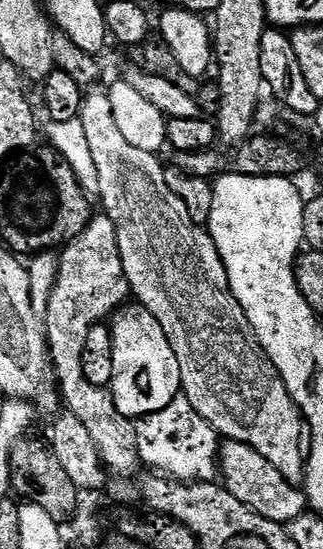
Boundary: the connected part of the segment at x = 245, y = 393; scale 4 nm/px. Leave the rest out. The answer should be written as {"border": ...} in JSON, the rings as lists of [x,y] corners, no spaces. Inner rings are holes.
{"border":[[[91,89],[84,94],[83,107],[79,110],[78,118],[79,124],[85,129],[85,137],[89,140],[93,161],[97,164],[97,177],[99,178],[97,195],[98,198],[103,198],[102,210],[110,217],[117,229],[117,249],[121,253],[121,265],[125,269],[125,277],[129,281],[134,298],[139,298],[136,299],[138,306],[146,307],[149,313],[153,313],[153,317],[157,317],[161,329],[165,329],[165,337],[169,337],[169,345],[173,345],[173,353],[177,353],[177,365],[181,365],[181,377],[183,378],[182,394],[186,395],[195,412],[213,430],[219,432],[224,440],[241,441],[245,445],[257,449],[257,453],[261,453],[261,457],[265,457],[265,461],[269,461],[269,465],[273,465],[273,469],[277,469],[277,473],[281,473],[281,477],[285,477],[296,485],[302,484],[305,479],[305,420],[299,414],[299,406],[285,389],[273,361],[269,361],[265,349],[259,344],[259,338],[253,333],[253,329],[249,325],[249,317],[245,317],[245,309],[241,309],[237,297],[232,293],[227,270],[221,261],[217,245],[211,239],[210,231],[189,217],[189,213],[185,209],[185,201],[181,201],[181,197],[177,193],[173,193],[173,189],[169,189],[169,185],[165,181],[165,163],[162,163],[162,158],[153,153],[145,153],[145,149],[136,149],[135,146],[129,145],[129,141],[125,141],[125,137],[117,129],[117,121],[113,121],[113,105],[109,105],[107,91],[99,90]]]}

